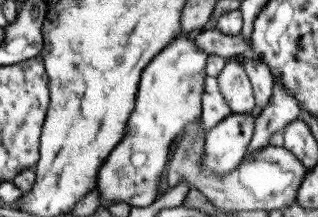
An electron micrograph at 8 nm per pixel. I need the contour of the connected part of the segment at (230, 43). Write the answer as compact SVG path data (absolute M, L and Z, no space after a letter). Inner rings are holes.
M215 28L209 31L202 30L193 40L197 49L203 50L207 55L218 55L219 57L231 57L248 54L251 50L250 41L245 41L241 35L223 35Z

